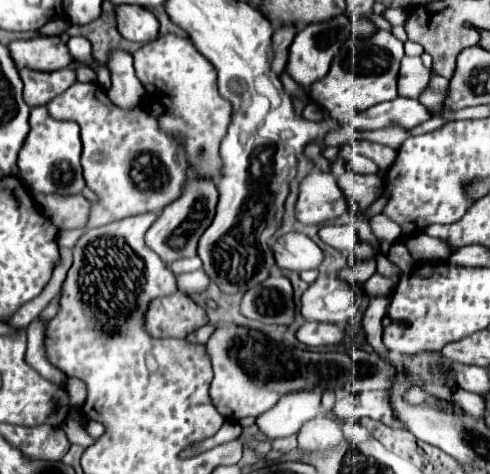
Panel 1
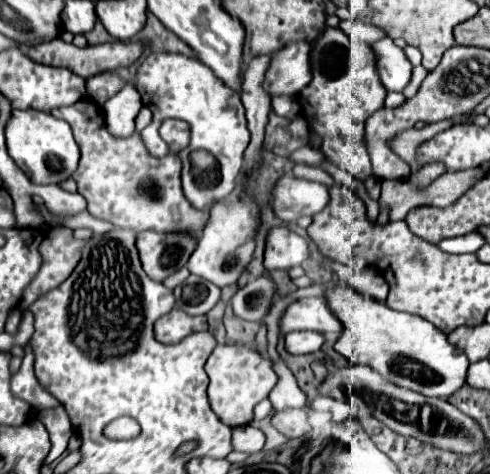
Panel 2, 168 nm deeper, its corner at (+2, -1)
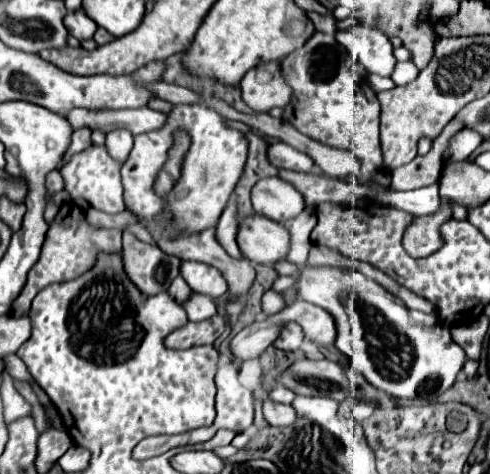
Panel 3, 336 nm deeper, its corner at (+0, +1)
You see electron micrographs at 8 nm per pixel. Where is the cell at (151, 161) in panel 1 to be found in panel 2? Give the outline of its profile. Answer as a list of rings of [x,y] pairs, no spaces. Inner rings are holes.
[[[81,98],[73,106],[53,108],[51,114],[69,122],[73,128],[75,140],[81,150],[79,168],[73,174],[73,180],[79,186],[79,194],[87,200],[87,210],[91,216],[99,220],[107,220],[117,228],[133,228],[141,230],[157,230],[157,232],[173,232],[185,230],[193,234],[201,234],[207,214],[199,212],[189,204],[181,190],[181,162],[179,160],[161,160],[153,158],[145,144],[141,142],[141,134],[133,132],[129,138],[113,138],[103,122],[103,112],[89,98]]]

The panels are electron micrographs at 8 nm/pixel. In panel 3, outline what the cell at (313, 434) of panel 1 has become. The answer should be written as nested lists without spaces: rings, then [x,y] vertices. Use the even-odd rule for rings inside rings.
[[[265,400],[263,402],[263,414],[265,414],[265,420],[271,424],[271,426],[289,426],[297,420],[297,414],[293,410],[293,406],[287,406],[287,404],[277,404],[273,400]]]

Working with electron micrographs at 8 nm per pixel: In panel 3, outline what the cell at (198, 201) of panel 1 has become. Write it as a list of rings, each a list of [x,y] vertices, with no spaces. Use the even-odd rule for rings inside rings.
[[[123,230],[123,266],[127,272],[127,278],[145,294],[145,296],[155,296],[159,292],[165,292],[171,286],[171,280],[179,276],[179,264],[181,260],[175,256],[167,256],[163,250],[157,246],[149,246],[139,242],[129,230]]]

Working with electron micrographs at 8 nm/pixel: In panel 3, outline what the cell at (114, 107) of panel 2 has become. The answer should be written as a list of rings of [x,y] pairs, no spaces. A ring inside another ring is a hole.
[[[113,130],[107,134],[105,146],[107,146],[109,156],[113,160],[119,160],[119,164],[123,164],[133,148],[133,136],[129,130]]]

